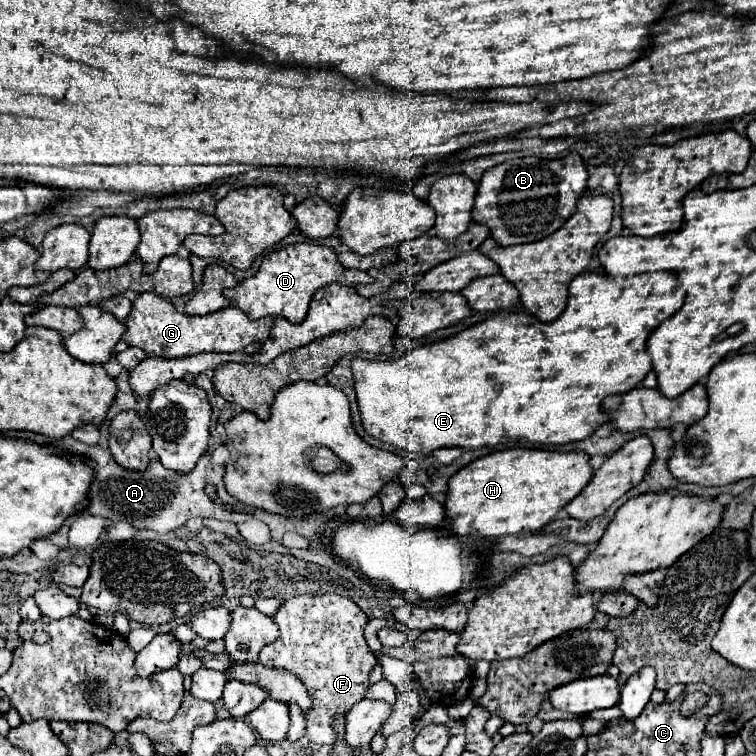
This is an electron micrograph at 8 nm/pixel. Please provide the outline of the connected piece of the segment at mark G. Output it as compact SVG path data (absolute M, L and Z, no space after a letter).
M146 292L132 302L132 312L124 324L126 332L122 340L130 346L142 348L148 356L184 358L200 352L240 352L250 344L262 344L270 336L274 318L250 320L236 306L228 306L206 316L188 316L178 312L172 302L166 302L158 294Z

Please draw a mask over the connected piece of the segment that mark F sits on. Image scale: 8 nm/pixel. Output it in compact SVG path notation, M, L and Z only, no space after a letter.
M322 594L288 598L274 620L280 628L280 636L260 650L260 664L266 668L282 668L302 680L318 710L306 714L306 736L316 744L332 746L336 742L336 732L332 728L334 718L346 714L356 702L364 700L370 686L368 674L376 658L364 636L368 616L350 598Z

